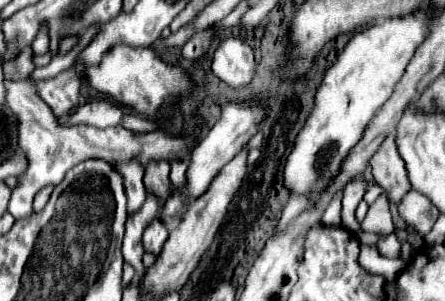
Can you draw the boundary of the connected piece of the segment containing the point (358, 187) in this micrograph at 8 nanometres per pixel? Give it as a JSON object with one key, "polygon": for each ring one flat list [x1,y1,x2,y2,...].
{"polygon":[[359,178,359,180,351,180,351,184,347,184,343,188,343,198,341,198,341,220,343,222,341,224,355,234,361,232,360,222,355,216,355,208,365,194,365,186,367,186,367,182]]}

